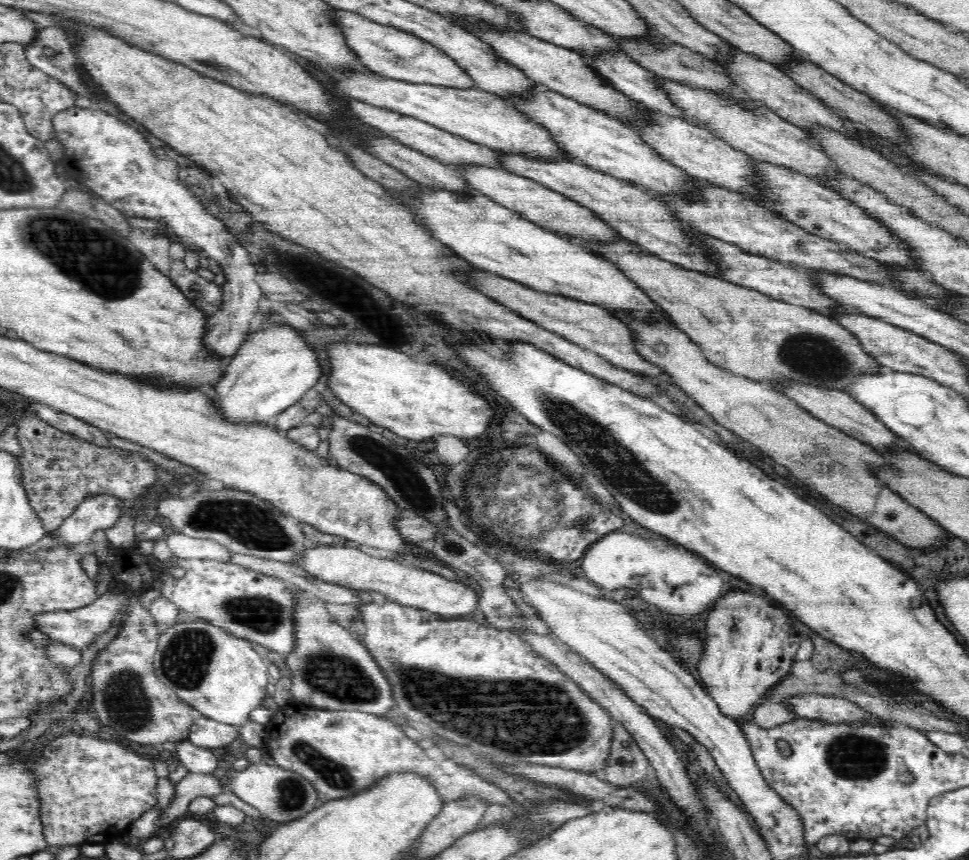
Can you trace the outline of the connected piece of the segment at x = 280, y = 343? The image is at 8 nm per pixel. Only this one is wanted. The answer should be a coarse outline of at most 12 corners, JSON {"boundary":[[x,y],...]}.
{"boundary":[[290,326],[250,334],[210,394],[230,421],[270,422],[324,373]]}

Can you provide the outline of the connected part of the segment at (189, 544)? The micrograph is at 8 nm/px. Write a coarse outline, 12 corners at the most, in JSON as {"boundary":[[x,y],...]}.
{"boundary":[[171,533],[165,541],[178,559],[226,562],[234,553],[213,540]]}

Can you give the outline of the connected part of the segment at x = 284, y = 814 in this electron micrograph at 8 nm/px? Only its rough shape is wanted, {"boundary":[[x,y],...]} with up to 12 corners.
{"boundary":[[252,764],[226,788],[280,824],[320,805],[294,771]]}

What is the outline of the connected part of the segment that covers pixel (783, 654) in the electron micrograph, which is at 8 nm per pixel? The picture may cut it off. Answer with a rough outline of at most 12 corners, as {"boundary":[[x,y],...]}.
{"boundary":[[750,592],[710,608],[696,677],[740,723],[802,638]]}

